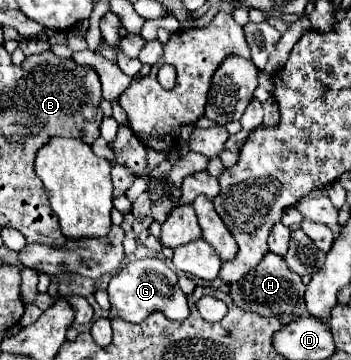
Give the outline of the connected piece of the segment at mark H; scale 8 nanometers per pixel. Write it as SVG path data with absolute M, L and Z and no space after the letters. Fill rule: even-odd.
M268 252L262 262L252 270L252 274L246 274L240 278L240 282L234 282L230 286L230 296L240 306L242 310L252 310L262 316L274 316L282 324L290 324L298 320L300 316L306 314L306 304L304 304L304 284L302 278L296 276L284 258Z

